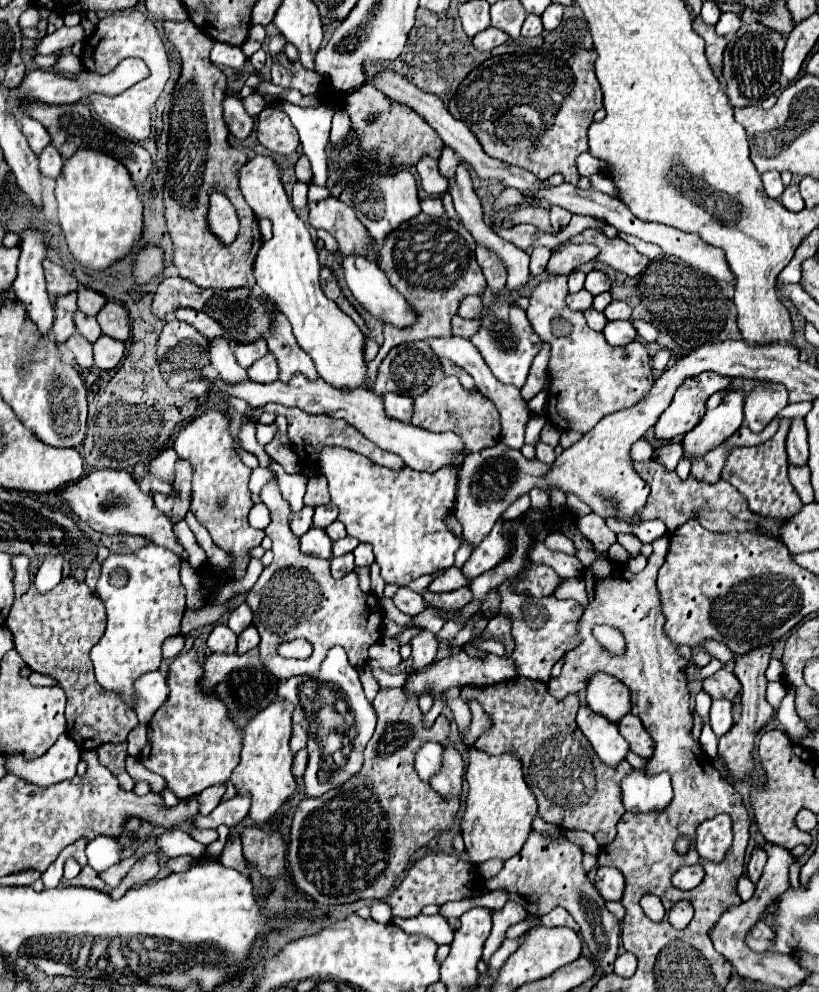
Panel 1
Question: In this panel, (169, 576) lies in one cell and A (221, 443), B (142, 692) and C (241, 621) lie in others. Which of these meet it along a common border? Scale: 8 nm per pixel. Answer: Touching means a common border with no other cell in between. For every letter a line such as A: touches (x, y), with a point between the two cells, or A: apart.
A: touches (181, 620)
B: touches (134, 684)
C: apart

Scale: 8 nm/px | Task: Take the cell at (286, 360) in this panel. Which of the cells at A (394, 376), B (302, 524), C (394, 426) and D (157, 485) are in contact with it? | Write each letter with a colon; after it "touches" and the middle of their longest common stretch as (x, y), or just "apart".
A: apart
B: apart
C: touches (296, 374)
D: apart

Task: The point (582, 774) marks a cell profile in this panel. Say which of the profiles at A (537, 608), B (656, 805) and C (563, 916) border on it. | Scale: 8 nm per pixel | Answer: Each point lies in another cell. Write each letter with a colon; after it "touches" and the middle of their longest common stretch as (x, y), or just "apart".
A: touches (531, 678)
B: touches (621, 791)
C: apart

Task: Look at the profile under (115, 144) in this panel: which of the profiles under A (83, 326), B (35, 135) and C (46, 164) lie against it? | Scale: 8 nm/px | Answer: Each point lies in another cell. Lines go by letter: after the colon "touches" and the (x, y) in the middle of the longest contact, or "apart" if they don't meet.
A: apart
B: touches (40, 123)
C: touches (57, 150)

